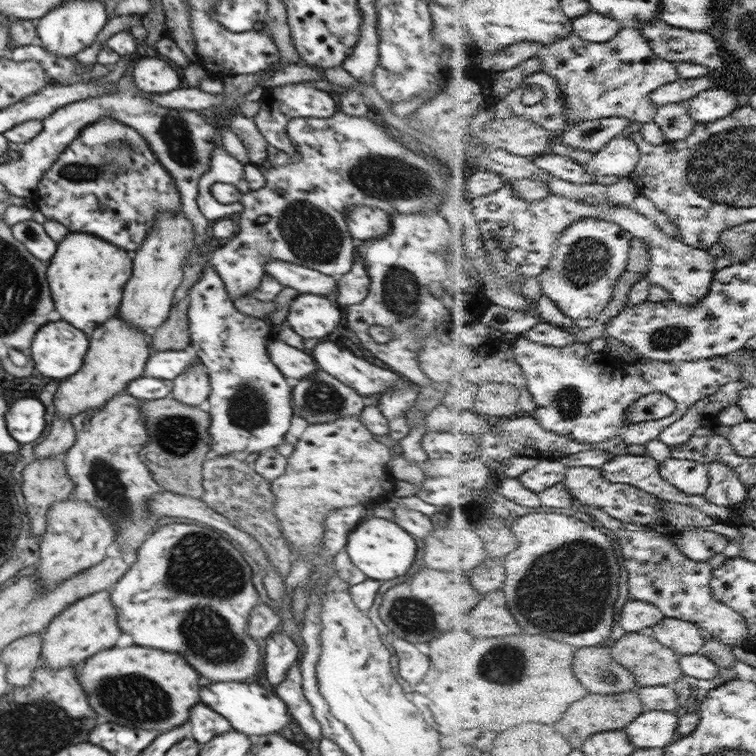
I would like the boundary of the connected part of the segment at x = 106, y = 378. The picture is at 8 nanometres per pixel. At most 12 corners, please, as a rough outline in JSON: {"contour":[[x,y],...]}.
{"contour":[[116,314],[89,336],[78,372],[59,385],[71,420],[128,394],[144,376],[146,334]]}

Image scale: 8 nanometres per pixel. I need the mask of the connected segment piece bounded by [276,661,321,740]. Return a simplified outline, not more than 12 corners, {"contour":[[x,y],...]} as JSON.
{"contour":[[295,661],[276,686],[288,712],[308,739],[321,737],[312,705],[304,697]]}

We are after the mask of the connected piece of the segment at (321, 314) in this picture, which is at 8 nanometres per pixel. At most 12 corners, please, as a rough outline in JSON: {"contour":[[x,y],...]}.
{"contour":[[299,294],[288,325],[304,339],[328,336],[340,309],[322,295]]}

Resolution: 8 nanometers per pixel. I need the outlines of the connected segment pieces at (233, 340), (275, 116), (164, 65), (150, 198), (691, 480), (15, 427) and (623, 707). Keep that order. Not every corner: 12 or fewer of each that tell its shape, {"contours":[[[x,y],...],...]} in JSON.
{"contours":[[[212,264],[190,290],[210,453],[274,449],[292,381]],[[309,81],[266,89],[253,120],[296,159],[292,119],[330,118],[336,99]],[[162,57],[139,58],[132,76],[145,93],[180,86],[178,72]],[[87,124],[41,212],[129,254],[183,206],[136,129]],[[672,456],[660,474],[690,496],[711,487],[710,467]],[[14,400],[5,414],[10,436],[22,444],[46,428],[44,404]],[[638,689],[590,693],[558,730],[576,749],[628,729],[648,708]]]}

